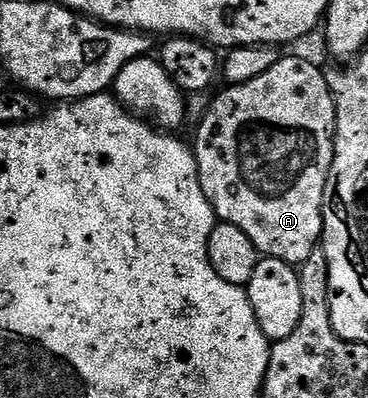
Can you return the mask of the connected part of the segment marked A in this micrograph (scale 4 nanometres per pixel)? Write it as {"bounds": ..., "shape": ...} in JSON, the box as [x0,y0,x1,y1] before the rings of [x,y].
{"bounds":[195,55,337,266],"shape":[[[287,55],[280,58],[265,73],[259,74],[257,78],[251,78],[242,84],[230,84],[213,100],[213,105],[205,112],[201,125],[197,128],[197,144],[195,143],[195,155],[197,158],[197,173],[199,182],[203,186],[203,194],[207,202],[211,202],[213,213],[217,215],[218,221],[222,224],[239,226],[251,242],[255,242],[258,253],[262,257],[270,256],[276,260],[282,260],[294,266],[300,266],[311,258],[311,254],[318,248],[323,234],[323,198],[329,171],[333,165],[333,137],[337,130],[337,102],[333,91],[322,69],[317,69],[309,60],[300,60],[297,56]]]}

